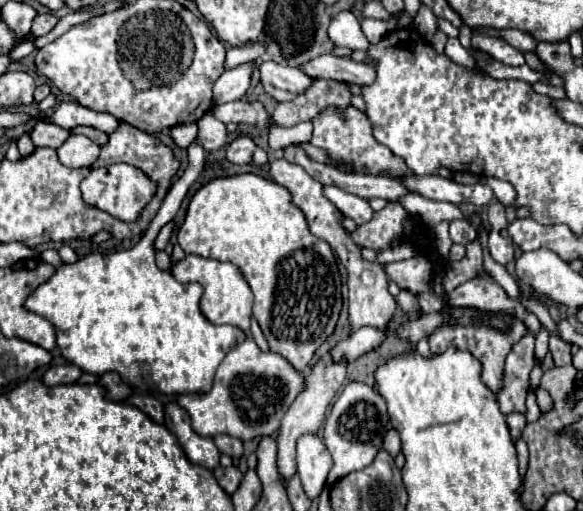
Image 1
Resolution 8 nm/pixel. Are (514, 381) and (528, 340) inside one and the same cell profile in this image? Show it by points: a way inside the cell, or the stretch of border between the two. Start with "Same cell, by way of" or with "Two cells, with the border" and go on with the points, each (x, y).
Same cell, by way of (520, 383)

